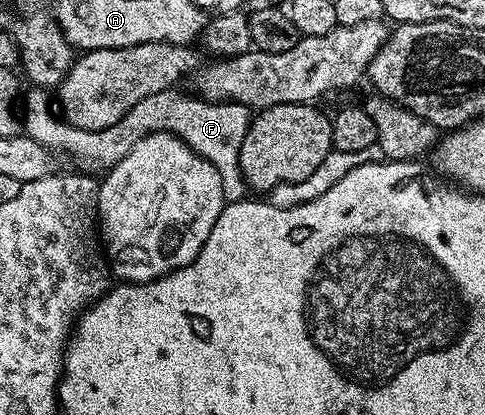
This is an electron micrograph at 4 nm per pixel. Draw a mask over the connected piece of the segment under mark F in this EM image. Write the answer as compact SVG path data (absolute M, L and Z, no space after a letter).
M30 89L30 92L27 95L25 92L24 95L24 105L30 108L30 127L25 130L25 134L52 153L59 156L71 155L82 165L83 172L105 173L124 158L136 141L152 133L167 131L168 134L175 135L177 139L187 143L197 155L204 157L214 166L216 173L220 173L224 197L228 201L241 200L247 194L248 188L245 179L242 178L238 154L242 139L250 128L251 108L239 103L210 103L197 94L185 95L178 90L182 89L152 93L144 97L144 101L132 105L130 112L120 121L116 121L116 125L103 131L89 131L72 126L55 112L54 116L50 112L50 103L46 100L47 92L42 89Z

